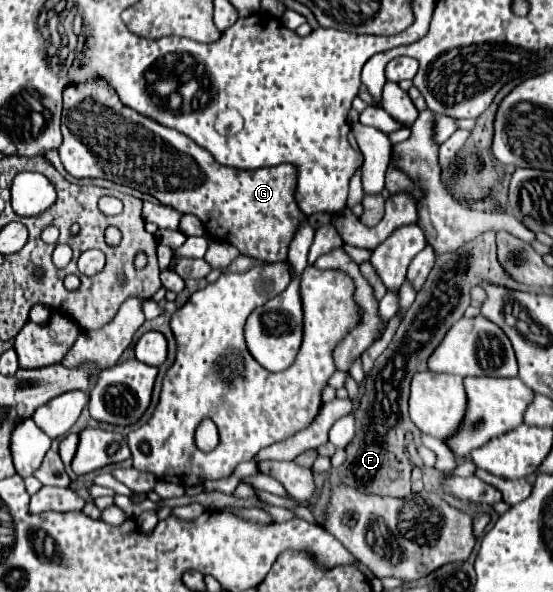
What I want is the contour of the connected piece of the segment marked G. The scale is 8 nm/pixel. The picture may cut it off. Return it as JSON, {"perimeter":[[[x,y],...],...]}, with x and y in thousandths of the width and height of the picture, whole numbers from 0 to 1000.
{"perimeter":[[[159,132],[152,142],[127,142],[112,159],[112,243],[105,250],[108,270],[123,294],[134,301],[188,301],[221,314],[246,318],[260,328],[278,331],[289,345],[315,351],[325,361],[351,361],[376,402],[412,409],[434,422],[434,429],[474,439],[474,443],[514,443],[521,416],[532,402],[539,375],[553,372],[532,338],[535,321],[535,284],[524,277],[506,277],[495,284],[470,284],[459,291],[441,291],[427,284],[401,280],[387,264],[354,247],[347,236],[318,220],[289,213],[246,186],[217,176],[210,152],[188,132]]]}

